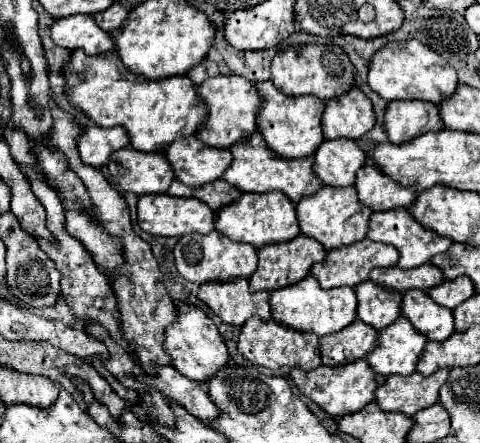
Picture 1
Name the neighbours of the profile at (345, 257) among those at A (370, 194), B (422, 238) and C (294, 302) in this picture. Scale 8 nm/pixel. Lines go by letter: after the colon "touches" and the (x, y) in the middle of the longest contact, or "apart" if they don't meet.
A: apart
B: touches (388, 244)
C: touches (328, 288)

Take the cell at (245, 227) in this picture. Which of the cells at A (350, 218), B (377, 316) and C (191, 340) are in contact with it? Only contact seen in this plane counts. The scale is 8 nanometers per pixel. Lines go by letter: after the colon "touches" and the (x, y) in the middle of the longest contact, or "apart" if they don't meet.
A: touches (297, 219)
B: apart
C: apart

